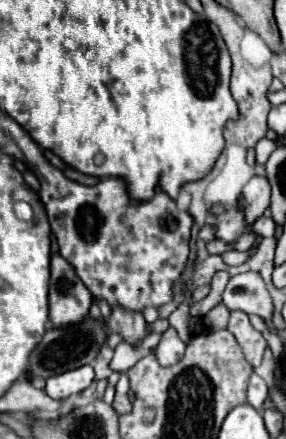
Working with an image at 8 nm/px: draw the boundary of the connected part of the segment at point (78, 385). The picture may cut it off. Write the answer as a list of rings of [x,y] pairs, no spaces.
[[[81,366],[57,376],[49,376],[47,384],[45,384],[45,392],[49,394],[49,398],[53,400],[63,400],[71,394],[83,392],[91,382],[93,382],[95,374],[91,366]]]

